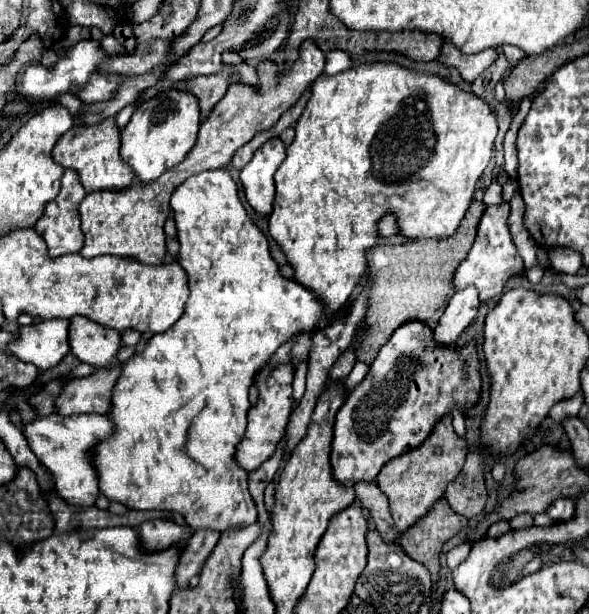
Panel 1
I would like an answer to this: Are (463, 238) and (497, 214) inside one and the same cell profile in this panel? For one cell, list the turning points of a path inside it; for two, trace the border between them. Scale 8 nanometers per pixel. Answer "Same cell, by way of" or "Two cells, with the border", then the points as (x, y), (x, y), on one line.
Two cells, with the border (452, 285), (455, 270), (465, 260), (470, 247), (473, 245), (477, 226), (486, 205)

